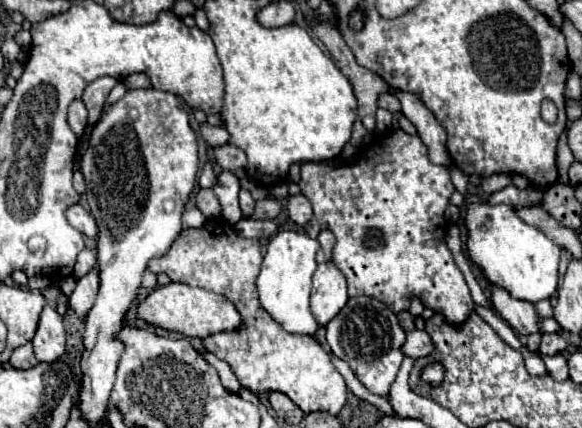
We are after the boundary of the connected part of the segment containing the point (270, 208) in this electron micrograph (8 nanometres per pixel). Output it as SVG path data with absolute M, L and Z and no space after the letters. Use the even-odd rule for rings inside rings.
M265 197L255 203L253 219L275 219L281 213L281 203L275 197Z

